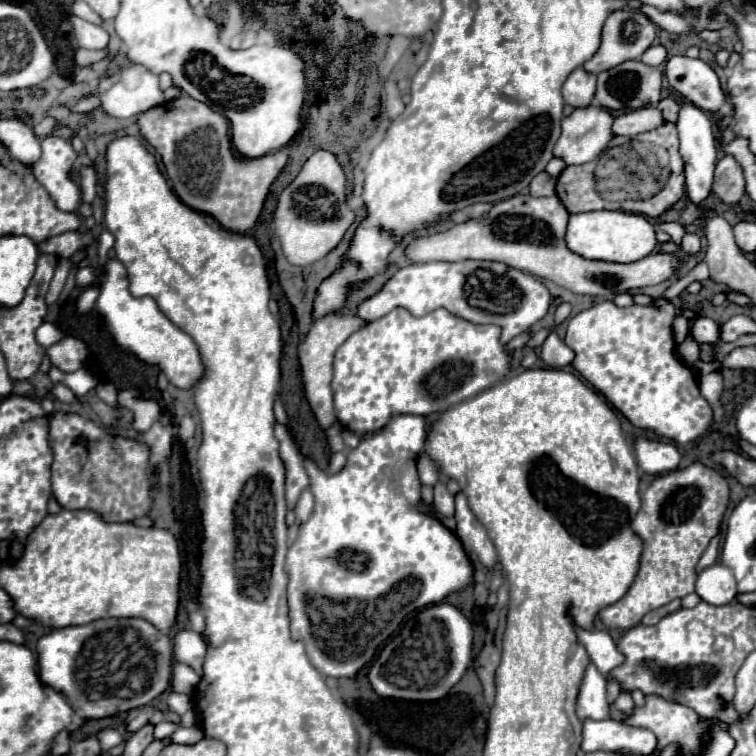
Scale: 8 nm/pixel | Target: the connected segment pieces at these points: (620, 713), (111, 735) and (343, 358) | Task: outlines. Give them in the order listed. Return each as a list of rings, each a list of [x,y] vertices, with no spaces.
[[[622,692],[618,696],[618,700],[610,706],[610,717],[614,720],[621,720],[621,718],[630,716],[634,712],[634,708],[636,708],[636,704],[634,704],[632,696]]]
[[[112,728],[102,730],[102,732],[98,734],[98,740],[100,740],[102,750],[110,750],[110,748],[114,748],[114,746],[118,746],[118,744],[122,744],[122,742],[124,742],[122,734],[120,734],[118,730],[112,730]]]
[[[396,308],[380,320],[370,322],[366,328],[354,332],[334,356],[334,406],[338,422],[362,436],[366,432],[380,430],[396,414],[420,414],[430,416],[434,412],[444,412],[450,406],[486,390],[488,386],[500,382],[510,370],[510,356],[500,344],[498,326],[480,326],[466,322],[448,310],[434,310],[422,318],[408,314],[404,308]]]

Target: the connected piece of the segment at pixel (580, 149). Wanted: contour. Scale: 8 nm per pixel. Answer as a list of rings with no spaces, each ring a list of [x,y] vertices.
[[[586,106],[586,108],[576,108],[570,116],[562,120],[562,136],[554,146],[554,156],[564,158],[566,164],[586,164],[594,162],[608,146],[612,140],[612,130],[610,126],[614,124],[614,116],[606,108],[598,106]]]

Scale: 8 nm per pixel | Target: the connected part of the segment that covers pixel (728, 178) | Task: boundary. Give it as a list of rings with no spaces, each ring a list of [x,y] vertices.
[[[726,154],[716,164],[716,176],[712,184],[714,194],[718,194],[726,204],[738,204],[744,194],[744,174],[742,166],[734,156]]]

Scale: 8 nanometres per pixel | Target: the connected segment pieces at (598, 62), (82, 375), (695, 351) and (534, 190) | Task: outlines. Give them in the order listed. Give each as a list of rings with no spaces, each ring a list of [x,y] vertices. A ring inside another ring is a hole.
[[[616,10],[604,22],[602,44],[600,44],[598,52],[588,62],[584,62],[584,68],[588,72],[598,74],[602,70],[610,70],[610,68],[618,66],[624,60],[640,58],[650,48],[650,44],[654,42],[654,38],[656,38],[656,24],[648,16],[644,16],[638,10]]]
[[[50,368],[50,378],[56,384],[66,384],[76,396],[84,396],[94,388],[94,374],[86,368],[76,370],[72,374],[62,374],[58,368]]]
[[[686,338],[682,344],[678,344],[676,352],[688,366],[694,366],[700,360],[700,344],[696,344],[692,338]]]
[[[548,172],[538,174],[530,184],[530,196],[550,196],[550,194],[554,194],[554,182],[556,182],[556,178],[550,176]]]

